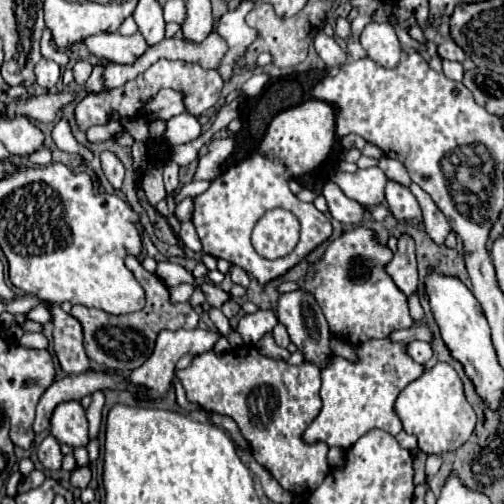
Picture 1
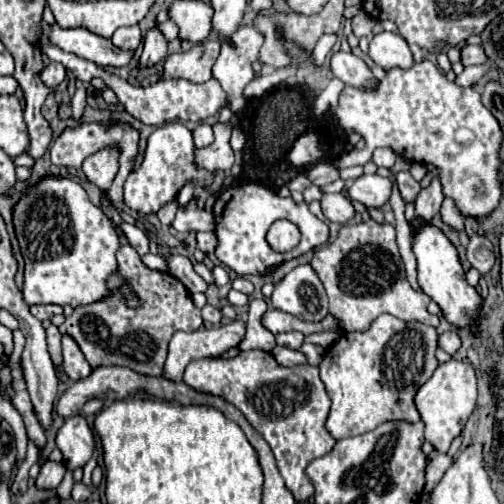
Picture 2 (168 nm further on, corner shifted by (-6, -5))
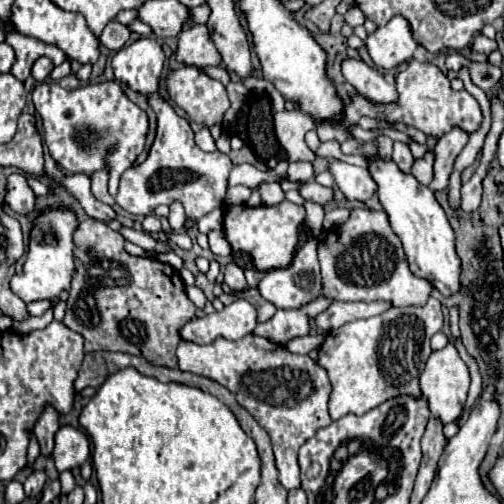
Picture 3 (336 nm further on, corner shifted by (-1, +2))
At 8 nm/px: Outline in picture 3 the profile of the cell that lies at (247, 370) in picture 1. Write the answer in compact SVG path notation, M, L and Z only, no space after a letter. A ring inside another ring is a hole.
M247 334L237 342L231 342L223 336L219 336L211 344L181 340L177 346L177 358L179 370L211 378L235 394L237 402L271 436L279 482L287 490L299 488L301 480L297 454L291 452L297 452L303 442L313 438L317 428L331 424L331 416L327 410L331 382L325 368L321 368L309 356L293 354L285 346L255 334Z

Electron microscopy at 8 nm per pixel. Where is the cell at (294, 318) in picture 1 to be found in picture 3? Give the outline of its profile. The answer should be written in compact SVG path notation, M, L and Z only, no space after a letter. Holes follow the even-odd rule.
M317 238L307 240L303 246L299 246L293 264L289 268L269 270L265 272L265 278L257 284L259 294L273 302L277 308L299 308L307 304L309 300L317 298L321 294L321 274L319 274L319 262L317 262Z

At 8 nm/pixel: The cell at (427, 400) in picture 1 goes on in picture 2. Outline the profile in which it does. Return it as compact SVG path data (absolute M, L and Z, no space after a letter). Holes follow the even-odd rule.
M450 359L436 367L434 375L418 389L414 397L416 409L424 421L424 439L440 453L446 453L450 443L462 433L476 405L476 373L470 363Z

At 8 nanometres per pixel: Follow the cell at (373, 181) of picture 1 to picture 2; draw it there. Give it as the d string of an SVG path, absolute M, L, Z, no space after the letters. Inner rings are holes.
M362 175L348 189L352 201L360 201L366 207L382 207L392 195L392 181L380 175Z

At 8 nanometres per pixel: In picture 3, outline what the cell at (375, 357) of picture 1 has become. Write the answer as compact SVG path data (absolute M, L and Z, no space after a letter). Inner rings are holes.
M429 298L425 306L407 306L407 308L391 308L379 316L367 318L367 320L353 320L343 324L337 330L331 330L319 348L319 364L327 370L329 380L333 384L333 392L329 398L329 414L333 420L345 416L345 414L365 414L371 408L377 408L389 398L395 398L399 394L419 396L419 370L425 368L427 358L431 356L429 340L435 332L439 332L443 326L443 314L441 304L435 298Z

